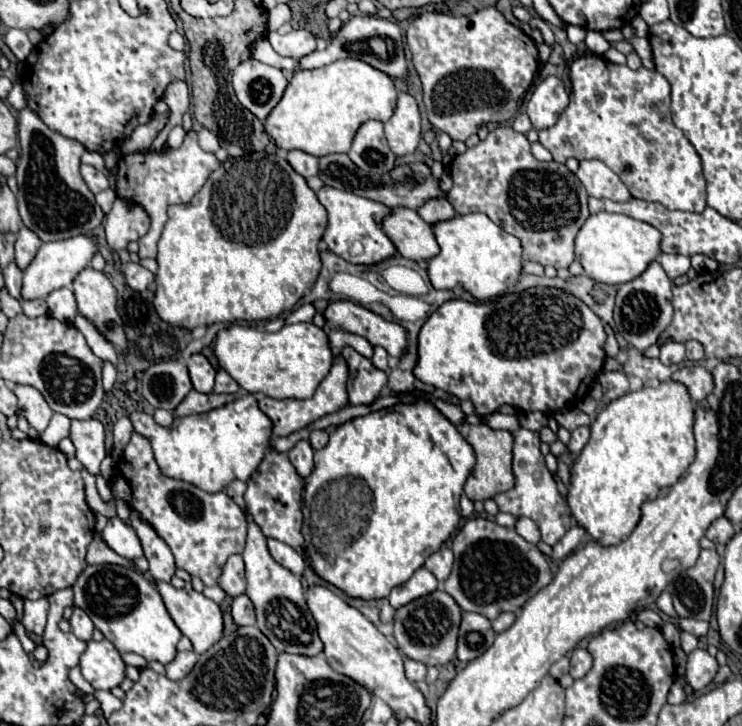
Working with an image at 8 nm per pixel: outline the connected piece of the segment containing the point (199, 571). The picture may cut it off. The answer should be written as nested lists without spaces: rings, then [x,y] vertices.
[[[132,432],[128,446],[124,448],[122,460],[116,474],[110,480],[112,500],[104,502],[96,490],[96,480],[88,470],[82,470],[86,484],[86,502],[92,512],[106,518],[116,516],[116,502],[124,500],[134,512],[148,522],[156,534],[168,544],[176,558],[176,566],[186,570],[190,576],[198,576],[206,586],[216,586],[230,554],[240,554],[246,540],[246,516],[236,502],[222,490],[216,494],[204,492],[188,482],[168,478],[160,472],[148,438]]]

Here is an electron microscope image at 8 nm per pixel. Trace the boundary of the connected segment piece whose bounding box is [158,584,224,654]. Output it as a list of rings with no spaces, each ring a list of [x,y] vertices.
[[[158,584],[158,592],[178,630],[190,638],[196,654],[204,654],[222,638],[222,612],[216,602],[194,590],[176,590],[172,584]]]

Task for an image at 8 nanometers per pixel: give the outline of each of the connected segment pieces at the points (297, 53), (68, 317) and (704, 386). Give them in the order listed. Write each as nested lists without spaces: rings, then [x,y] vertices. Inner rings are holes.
[[[292,30],[290,34],[284,36],[280,36],[278,32],[270,32],[268,40],[280,56],[302,58],[316,50],[316,38],[308,30]]]
[[[58,288],[46,296],[48,314],[60,322],[72,322],[76,316],[76,300],[70,288]]]
[[[684,366],[684,368],[678,368],[672,374],[672,380],[684,384],[688,394],[690,394],[690,398],[694,402],[704,400],[712,392],[712,388],[714,388],[710,372],[706,368],[702,368],[702,366]]]

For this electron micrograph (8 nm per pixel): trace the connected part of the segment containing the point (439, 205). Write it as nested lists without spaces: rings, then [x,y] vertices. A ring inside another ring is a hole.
[[[440,196],[440,198],[430,198],[430,200],[424,202],[416,212],[418,212],[418,214],[422,216],[422,220],[428,222],[428,224],[436,224],[436,222],[440,222],[440,220],[448,220],[448,218],[452,218],[452,216],[456,214],[456,210],[450,206],[450,202],[448,202],[444,196]]]

